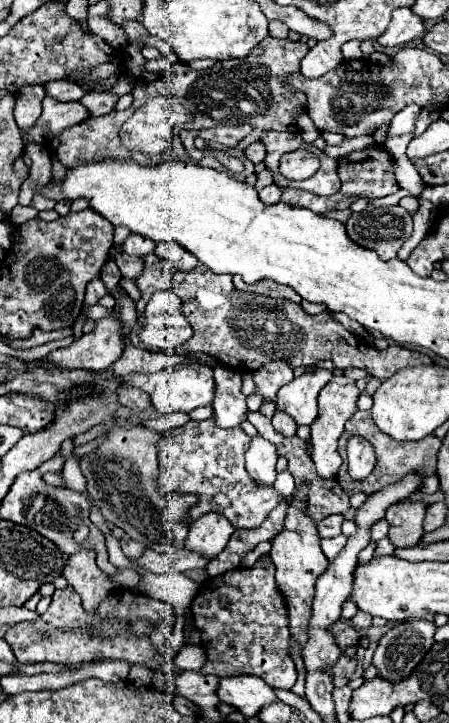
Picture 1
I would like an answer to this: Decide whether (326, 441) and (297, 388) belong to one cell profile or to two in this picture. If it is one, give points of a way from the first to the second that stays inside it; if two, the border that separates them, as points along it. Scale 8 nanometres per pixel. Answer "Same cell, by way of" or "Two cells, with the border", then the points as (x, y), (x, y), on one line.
Two cells, with the border (310, 425), (313, 423), (313, 420), (315, 420), (318, 414), (319, 392), (327, 385), (327, 382), (329, 382), (329, 380), (333, 379), (334, 376)

